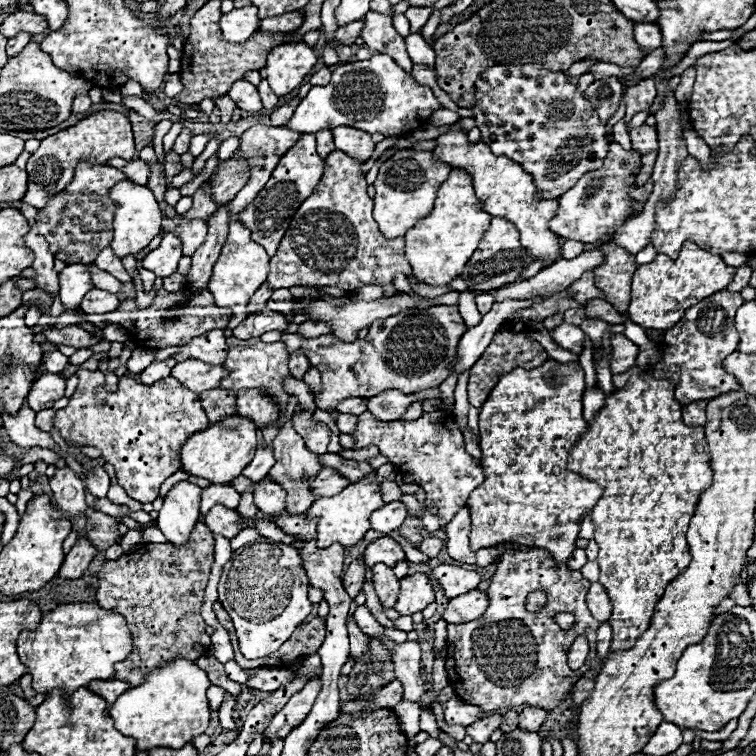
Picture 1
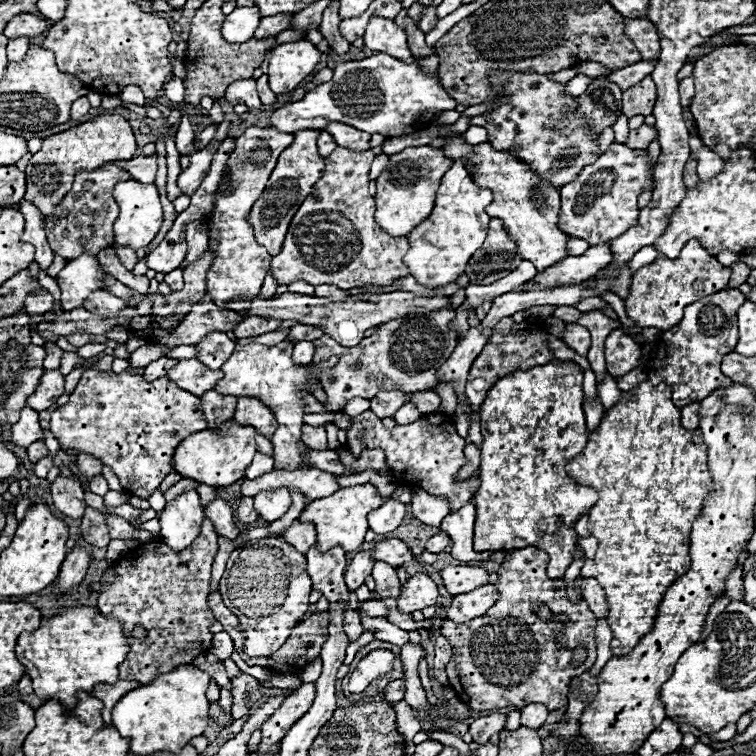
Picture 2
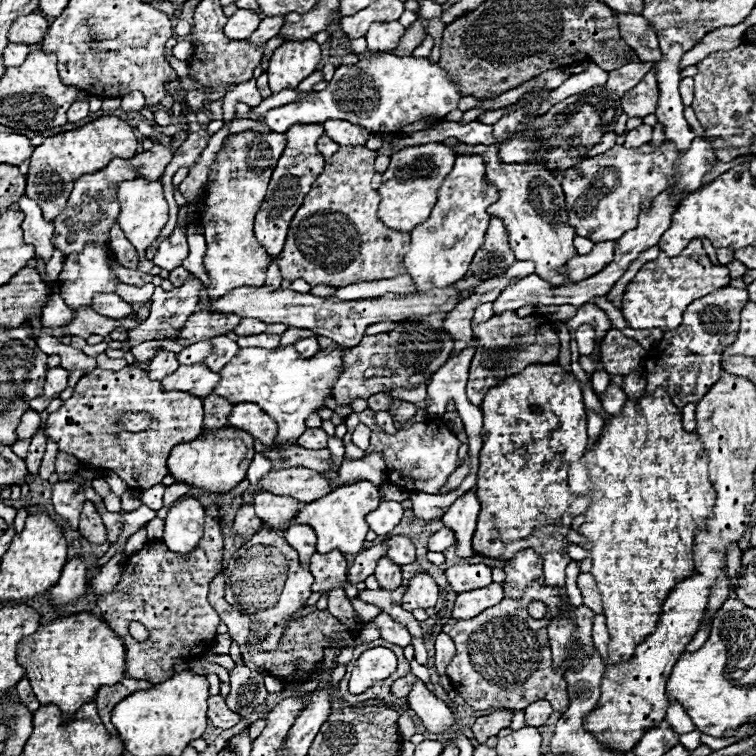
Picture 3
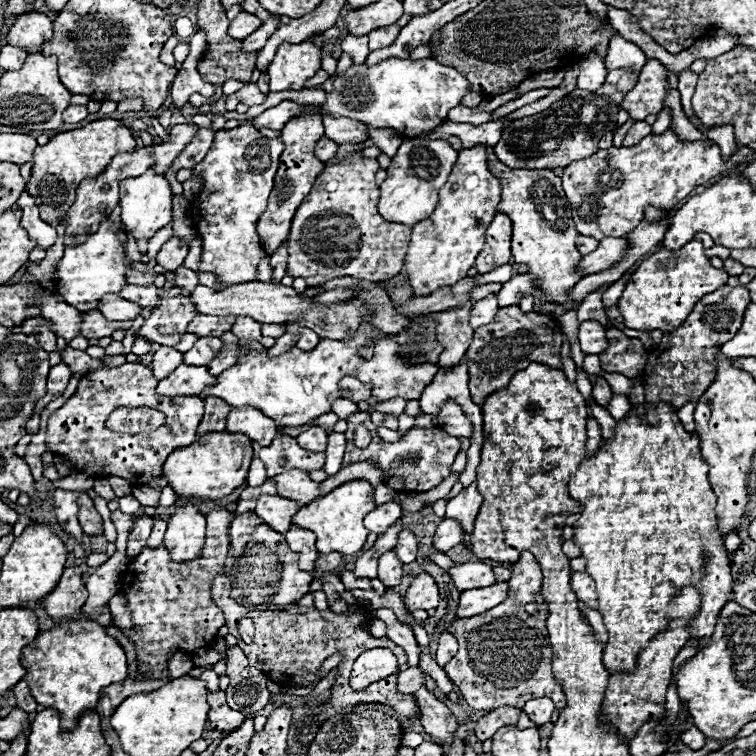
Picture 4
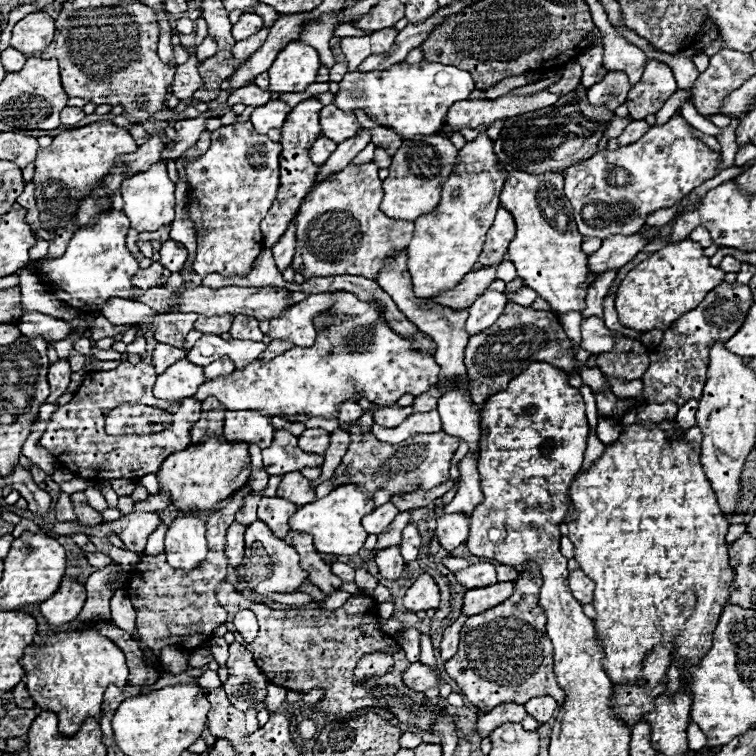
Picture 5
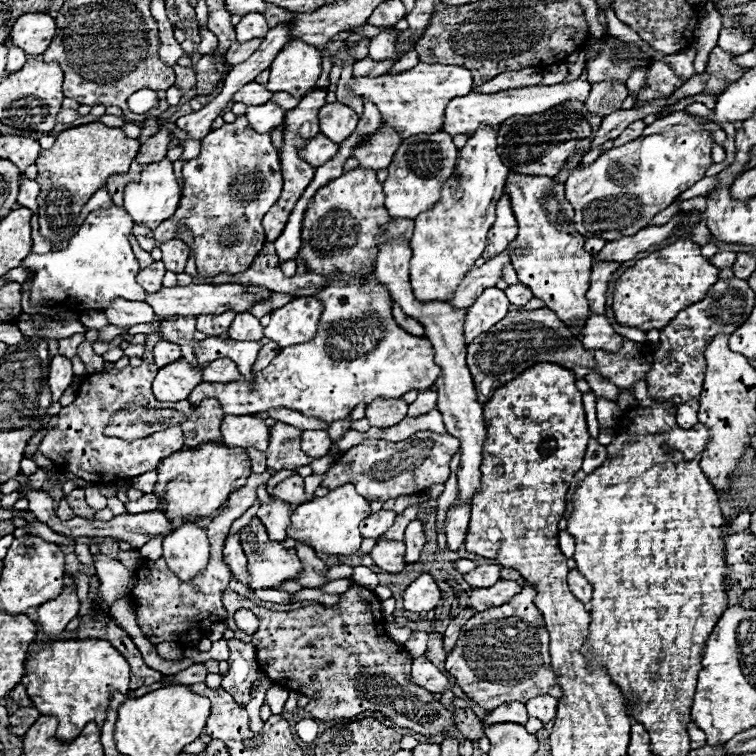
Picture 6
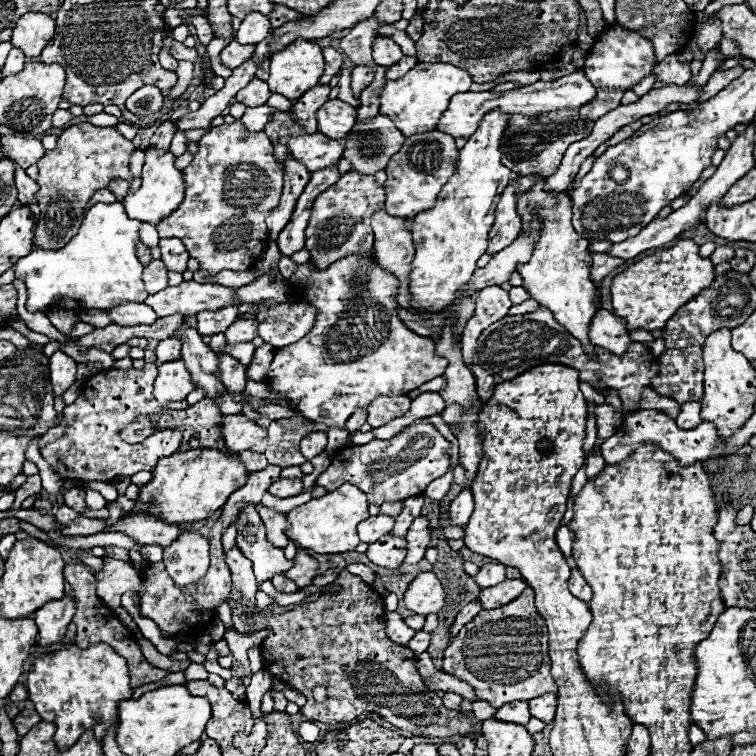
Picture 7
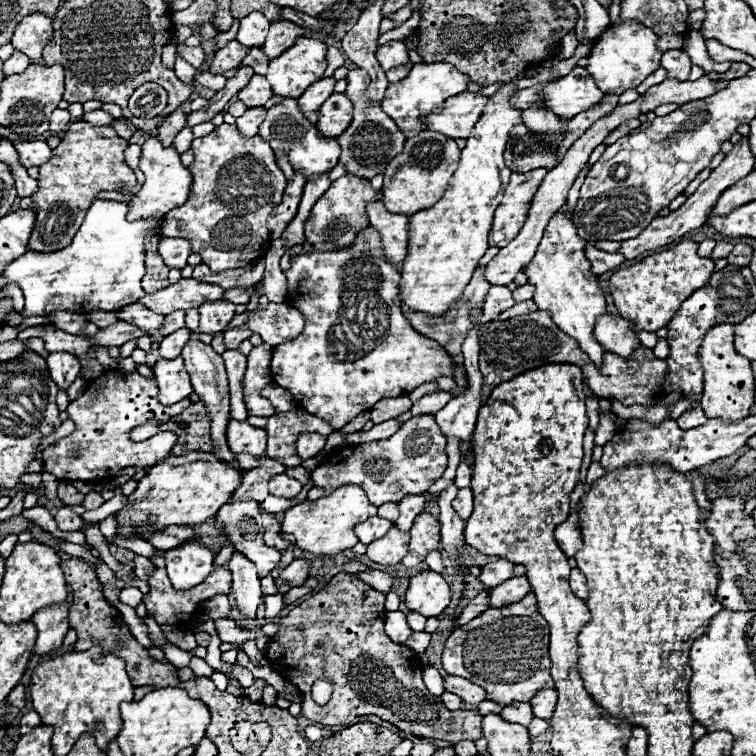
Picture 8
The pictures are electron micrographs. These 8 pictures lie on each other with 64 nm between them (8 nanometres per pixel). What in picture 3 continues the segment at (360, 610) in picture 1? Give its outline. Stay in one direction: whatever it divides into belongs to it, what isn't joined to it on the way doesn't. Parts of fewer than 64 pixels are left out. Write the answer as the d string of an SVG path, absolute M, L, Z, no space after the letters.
M386 612L378 614L370 624L376 624L376 626L380 628L380 638L382 638L382 640L388 640L388 642L398 644L398 646L402 646L402 648L408 646L410 640L412 640L412 636L408 634L408 630L406 630L404 626L396 624Z

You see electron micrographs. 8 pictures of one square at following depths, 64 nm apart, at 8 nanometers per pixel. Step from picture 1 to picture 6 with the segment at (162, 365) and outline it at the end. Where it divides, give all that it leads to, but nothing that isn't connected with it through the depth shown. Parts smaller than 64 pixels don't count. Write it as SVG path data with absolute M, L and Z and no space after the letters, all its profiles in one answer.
M160 340L156 346L154 346L154 364L158 368L174 362L182 358L182 352L180 352L180 346L172 344L172 342L166 342L166 340Z

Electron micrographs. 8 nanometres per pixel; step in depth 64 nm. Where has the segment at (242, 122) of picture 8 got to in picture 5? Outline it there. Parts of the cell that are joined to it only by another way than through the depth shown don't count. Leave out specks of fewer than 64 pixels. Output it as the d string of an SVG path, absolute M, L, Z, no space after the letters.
M276 100L276 102L268 102L264 106L258 106L252 116L250 116L250 122L254 124L254 128L260 132L260 134L266 134L270 128L280 128L286 120L286 116L292 112L292 108L282 102L282 100Z

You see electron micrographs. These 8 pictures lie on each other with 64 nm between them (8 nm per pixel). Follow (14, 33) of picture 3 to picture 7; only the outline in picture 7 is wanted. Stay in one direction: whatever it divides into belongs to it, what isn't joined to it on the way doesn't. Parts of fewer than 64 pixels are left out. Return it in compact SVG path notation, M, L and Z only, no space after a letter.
M28 12L16 22L10 42L12 46L20 48L28 58L38 58L52 40L54 30L54 18L42 12Z

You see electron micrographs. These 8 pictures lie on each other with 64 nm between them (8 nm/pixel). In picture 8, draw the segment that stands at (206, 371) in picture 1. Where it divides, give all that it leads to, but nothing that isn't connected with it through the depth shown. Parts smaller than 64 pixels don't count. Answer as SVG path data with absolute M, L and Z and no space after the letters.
M182 358L174 360L158 360L154 364L154 374L158 382L158 400L164 406L176 404L192 394L190 376L184 370Z

